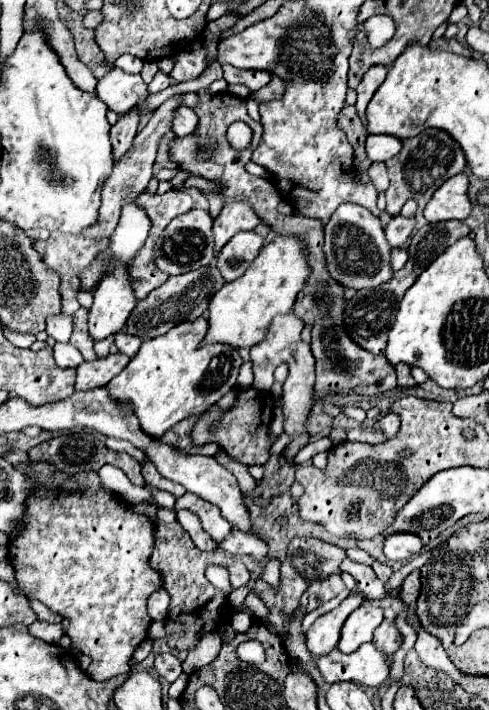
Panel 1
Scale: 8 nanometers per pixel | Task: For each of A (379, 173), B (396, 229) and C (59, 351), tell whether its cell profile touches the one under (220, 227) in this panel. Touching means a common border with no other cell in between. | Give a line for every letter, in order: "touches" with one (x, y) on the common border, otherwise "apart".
A: apart
B: apart
C: apart

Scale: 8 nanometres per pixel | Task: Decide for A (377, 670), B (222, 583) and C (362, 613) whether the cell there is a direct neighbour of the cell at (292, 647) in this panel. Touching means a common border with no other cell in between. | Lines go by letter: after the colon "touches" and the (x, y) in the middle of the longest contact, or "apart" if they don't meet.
A: touches (319, 671)
B: apart
C: apart

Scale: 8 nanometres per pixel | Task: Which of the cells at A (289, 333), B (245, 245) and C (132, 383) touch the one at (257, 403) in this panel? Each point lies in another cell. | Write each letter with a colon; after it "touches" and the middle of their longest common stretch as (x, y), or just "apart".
A: touches (260, 389)
B: apart
C: touches (207, 409)

